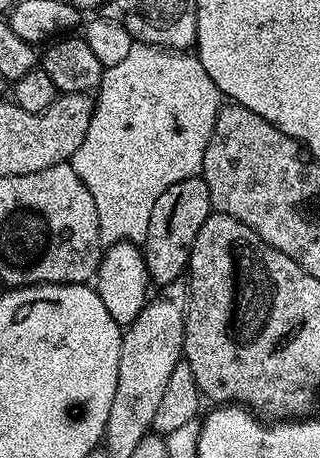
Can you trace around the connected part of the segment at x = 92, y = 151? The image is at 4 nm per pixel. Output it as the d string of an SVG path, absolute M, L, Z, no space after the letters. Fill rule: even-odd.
M135 43L131 47L131 52L120 63L115 63L115 67L102 72L99 94L95 99L91 127L87 127L87 135L83 135L83 143L79 143L79 151L75 151L71 164L75 175L79 175L79 179L83 179L83 183L87 187L87 191L91 191L91 199L95 199L95 215L99 215L99 235L102 246L108 247L120 241L141 243L144 242L147 235L147 227L151 227L151 210L155 208L159 195L163 195L163 191L167 191L167 187L175 187L175 183L200 174L203 167L203 155L207 151L207 143L211 139L211 131L215 127L215 119L223 104L223 98L221 92L215 87L215 83L211 83L211 75L207 75L207 71L203 71L201 60L192 52L158 49L155 45L140 43Z

